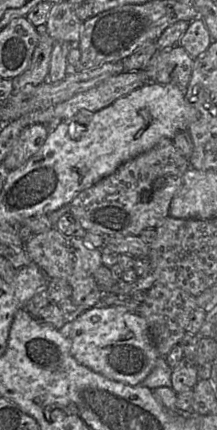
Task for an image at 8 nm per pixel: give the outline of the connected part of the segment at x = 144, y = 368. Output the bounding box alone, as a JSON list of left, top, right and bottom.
[69,305,160,386]

